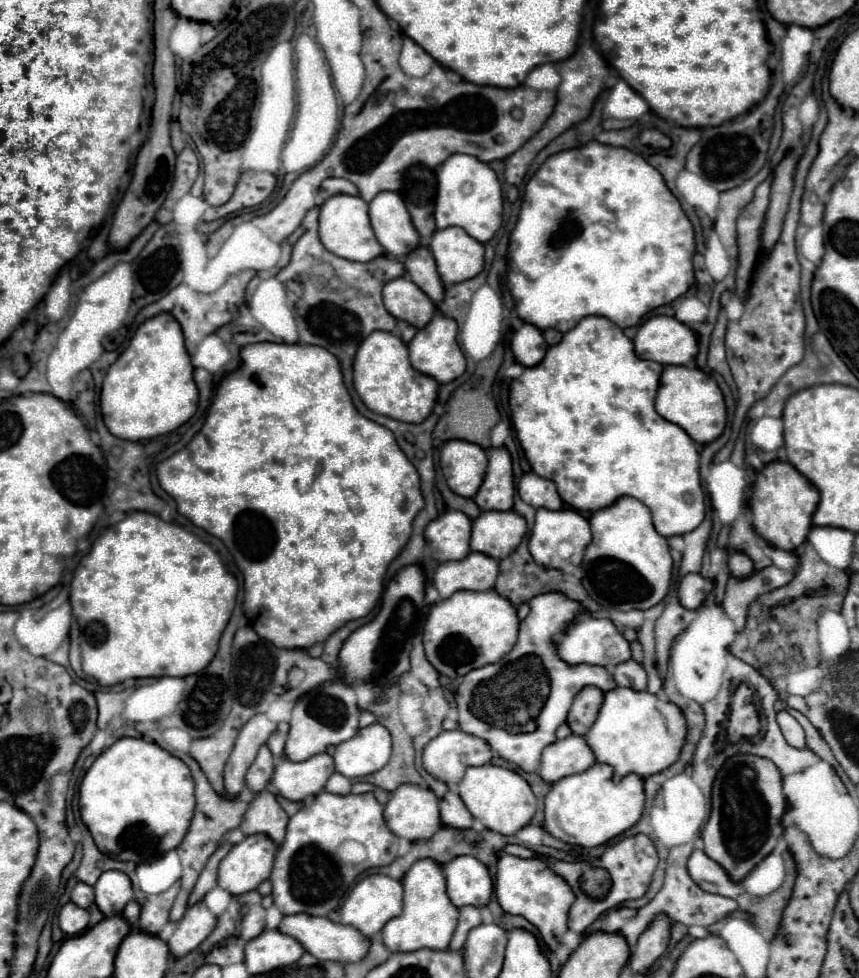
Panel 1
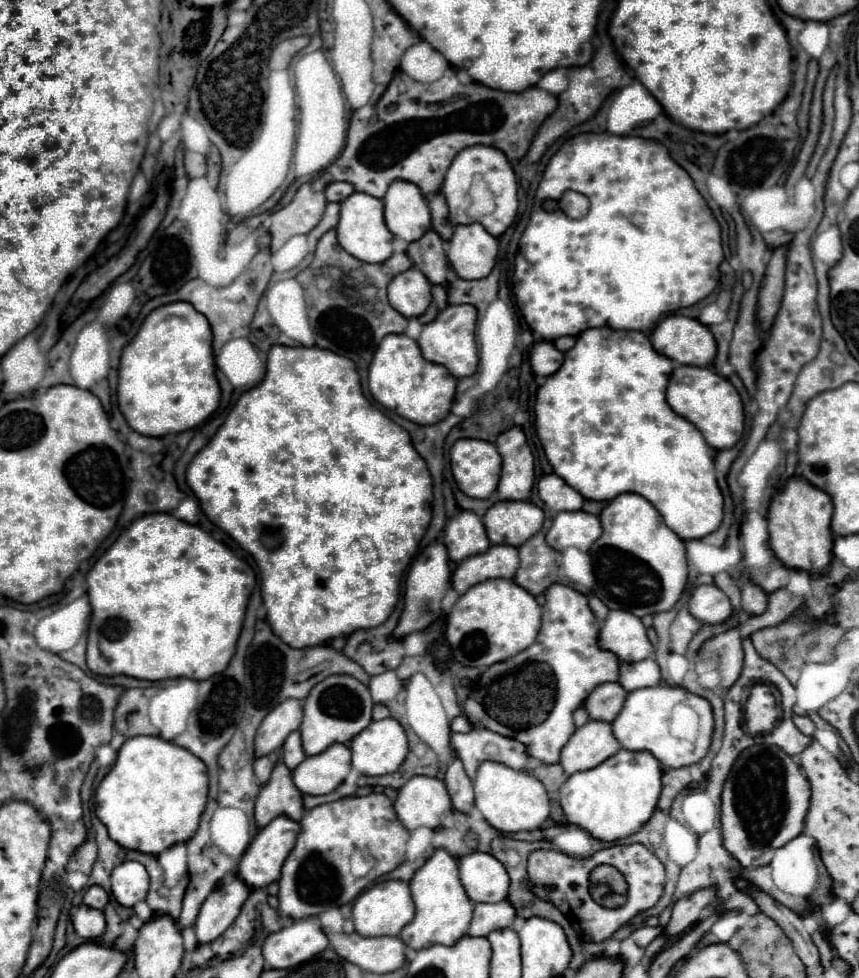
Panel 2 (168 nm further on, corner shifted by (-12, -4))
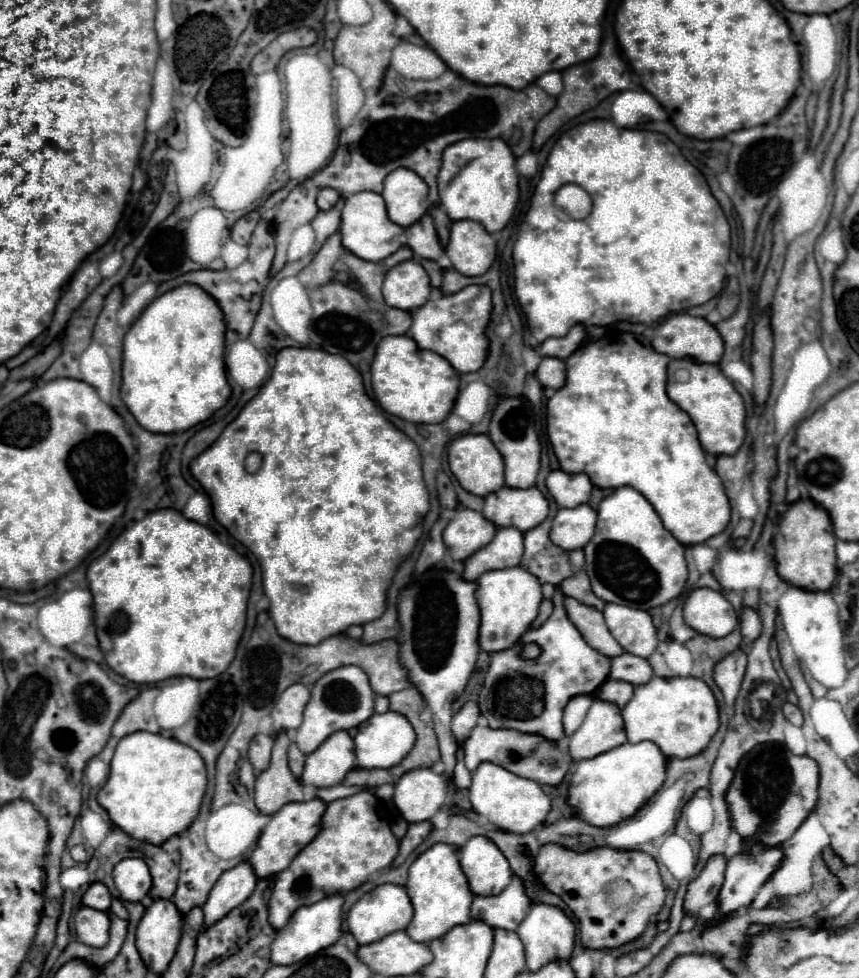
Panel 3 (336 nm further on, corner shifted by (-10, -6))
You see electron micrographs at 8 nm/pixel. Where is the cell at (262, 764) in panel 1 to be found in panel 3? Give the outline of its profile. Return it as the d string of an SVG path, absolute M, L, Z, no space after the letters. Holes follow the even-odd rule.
M258 733L258 735L252 737L250 747L248 747L248 757L250 757L250 763L254 765L254 769L256 769L258 773L260 773L262 769L266 769L266 765L270 763L272 745L274 745L274 737L272 737L272 735Z

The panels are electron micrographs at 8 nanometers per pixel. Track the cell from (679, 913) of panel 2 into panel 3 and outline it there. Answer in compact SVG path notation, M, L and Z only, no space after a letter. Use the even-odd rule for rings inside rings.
M712 855L698 875L688 885L688 893L684 899L686 913L698 913L704 905L716 901L720 887L724 883L724 869L726 869L726 857L724 855Z

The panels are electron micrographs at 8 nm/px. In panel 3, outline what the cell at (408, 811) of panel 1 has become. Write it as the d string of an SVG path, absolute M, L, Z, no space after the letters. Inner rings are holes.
M430 767L406 771L394 787L394 805L408 823L428 821L448 799L448 781Z

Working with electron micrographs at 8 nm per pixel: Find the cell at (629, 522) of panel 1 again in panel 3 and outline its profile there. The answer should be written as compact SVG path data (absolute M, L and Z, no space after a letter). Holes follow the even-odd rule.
M618 487L612 495L608 495L600 507L598 507L598 523L596 523L596 535L592 541L584 547L586 553L586 573L592 583L600 583L600 587L608 589L592 589L600 599L628 605L634 609L652 609L668 603L670 599L678 597L686 585L688 569L684 559L684 545L678 543L662 525L658 513L648 503L648 499L636 491L634 487Z

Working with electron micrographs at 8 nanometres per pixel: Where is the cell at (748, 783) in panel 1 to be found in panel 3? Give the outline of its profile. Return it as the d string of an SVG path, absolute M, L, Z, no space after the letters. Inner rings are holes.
M766 743L754 747L738 765L726 801L734 829L746 837L758 837L766 845L788 841L818 801L818 763L806 755L794 755L786 745Z

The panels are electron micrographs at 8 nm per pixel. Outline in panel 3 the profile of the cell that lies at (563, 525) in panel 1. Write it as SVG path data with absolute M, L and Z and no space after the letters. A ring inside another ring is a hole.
M578 505L574 509L560 509L552 523L550 539L554 545L570 551L582 549L594 535L596 511L590 505Z

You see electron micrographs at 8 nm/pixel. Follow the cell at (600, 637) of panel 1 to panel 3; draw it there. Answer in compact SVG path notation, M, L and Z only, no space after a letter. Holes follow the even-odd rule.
M606 603L604 619L614 639L632 655L650 657L658 645L656 627L648 611Z

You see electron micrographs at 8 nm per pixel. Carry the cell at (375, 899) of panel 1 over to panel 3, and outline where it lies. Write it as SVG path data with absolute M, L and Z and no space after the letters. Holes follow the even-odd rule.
M386 883L386 885L378 885L370 893L366 893L362 899L358 899L358 903L348 913L348 929L358 941L358 945L370 945L394 931L406 929L410 923L410 917L412 917L412 905L406 889L402 885Z

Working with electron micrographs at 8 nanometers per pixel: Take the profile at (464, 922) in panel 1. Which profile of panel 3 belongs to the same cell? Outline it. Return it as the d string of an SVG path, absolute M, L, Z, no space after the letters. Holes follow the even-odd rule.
M512 877L510 885L498 895L476 895L472 901L472 917L486 921L492 929L516 931L530 911L530 899L520 877Z

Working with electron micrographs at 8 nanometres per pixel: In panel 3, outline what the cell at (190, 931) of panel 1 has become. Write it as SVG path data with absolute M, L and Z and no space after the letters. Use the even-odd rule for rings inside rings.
M242 861L236 867L222 873L214 889L210 891L206 905L202 907L204 925L212 925L214 921L218 921L218 917L224 917L226 913L230 913L234 905L242 905L242 901L246 901L246 897L250 897L250 893L254 891L256 881L258 879L248 861Z

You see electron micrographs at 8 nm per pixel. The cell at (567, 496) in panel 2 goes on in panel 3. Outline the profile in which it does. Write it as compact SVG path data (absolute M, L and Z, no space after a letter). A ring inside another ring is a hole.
M558 469L548 475L546 487L560 507L578 507L588 501L594 485L590 483L586 473L570 475L570 473Z

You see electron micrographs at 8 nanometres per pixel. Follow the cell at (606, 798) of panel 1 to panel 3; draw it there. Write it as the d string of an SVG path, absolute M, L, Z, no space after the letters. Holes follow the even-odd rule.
M622 743L598 757L576 763L568 789L568 803L576 807L578 815L590 825L610 827L632 817L638 811L638 805L644 805L662 787L666 779L664 773L666 757L656 743Z

